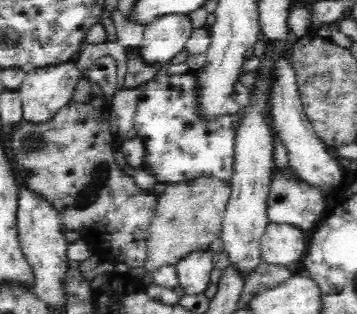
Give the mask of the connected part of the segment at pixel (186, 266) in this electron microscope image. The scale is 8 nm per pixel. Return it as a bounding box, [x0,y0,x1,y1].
[176,249,214,294]

